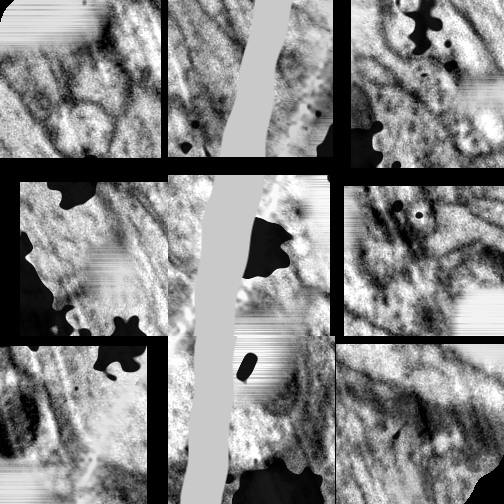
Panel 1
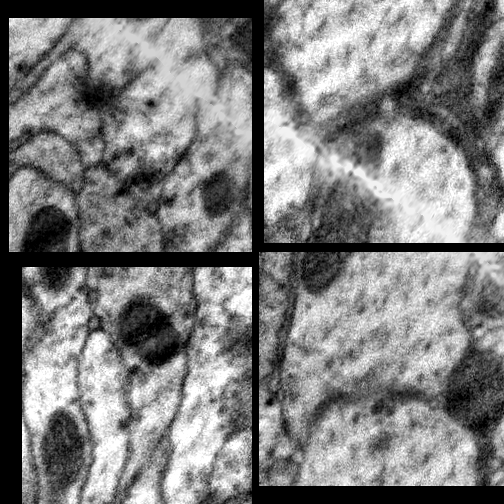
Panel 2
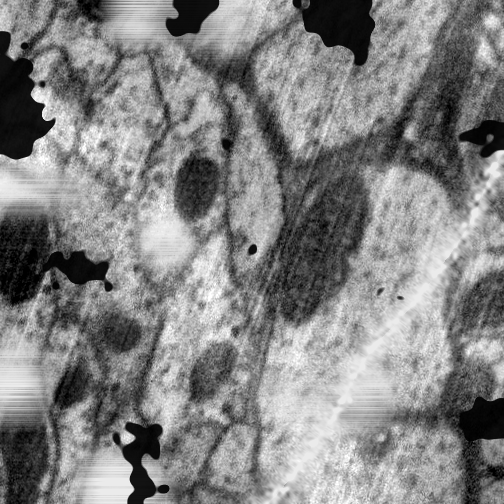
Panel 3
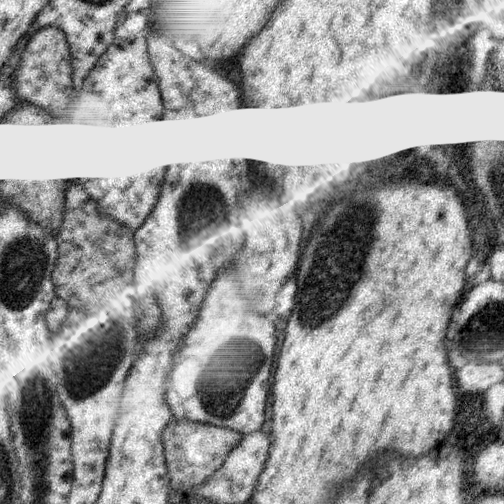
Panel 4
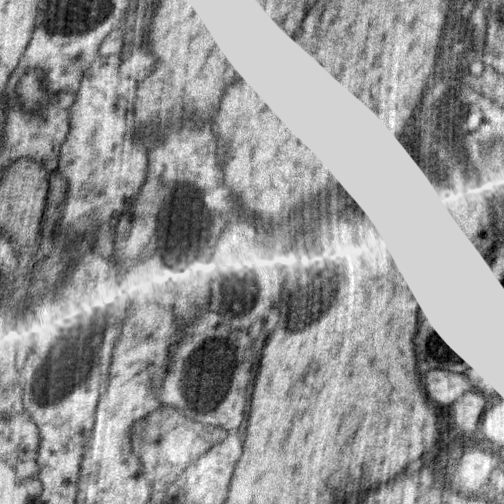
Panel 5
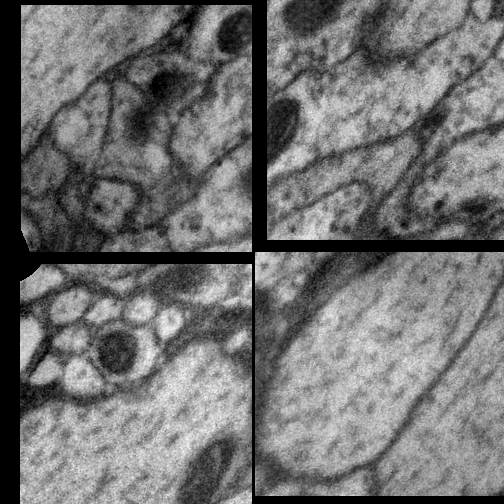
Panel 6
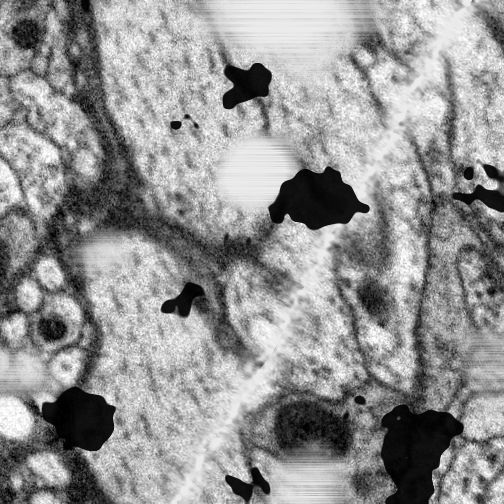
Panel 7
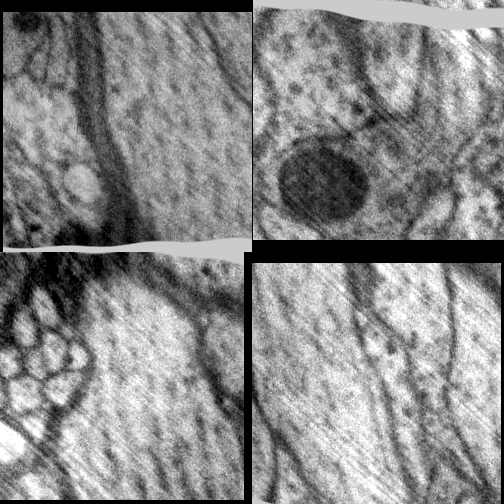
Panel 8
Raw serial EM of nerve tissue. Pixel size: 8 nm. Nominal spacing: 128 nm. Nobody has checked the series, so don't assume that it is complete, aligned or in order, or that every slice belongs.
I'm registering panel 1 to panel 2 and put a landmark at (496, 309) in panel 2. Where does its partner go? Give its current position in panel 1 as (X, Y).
(12, 394)

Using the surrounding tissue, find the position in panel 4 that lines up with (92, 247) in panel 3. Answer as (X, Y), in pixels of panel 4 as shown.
(93, 259)

